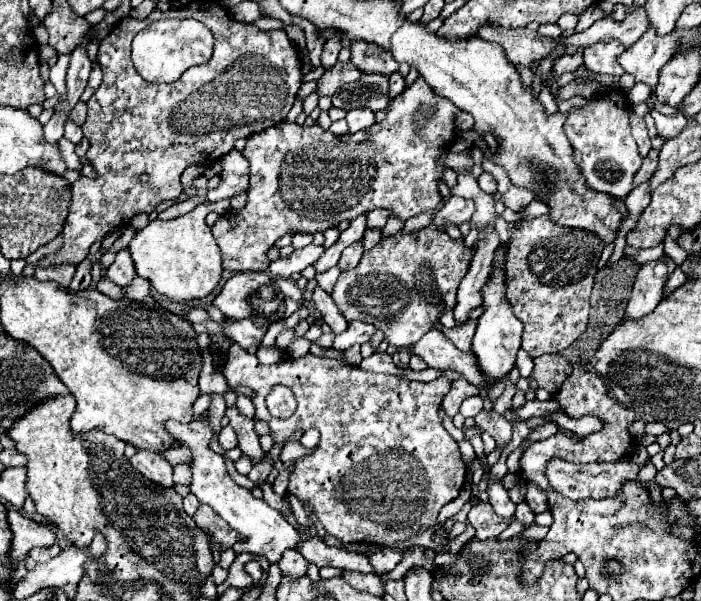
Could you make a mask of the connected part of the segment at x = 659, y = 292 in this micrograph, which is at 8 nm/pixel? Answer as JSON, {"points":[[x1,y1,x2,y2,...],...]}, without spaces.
{"points":[[670,256,640,266,632,296,628,300,626,318,642,318,660,304,660,300,664,298,664,286,668,282,668,276,676,270,676,266,678,264]]}

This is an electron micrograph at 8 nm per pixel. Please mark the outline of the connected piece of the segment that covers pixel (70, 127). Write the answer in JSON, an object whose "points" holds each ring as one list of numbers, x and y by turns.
{"points":[[69,116,67,117,65,128,64,128,64,137,71,141,74,144,79,143,83,136,82,128,73,122]]}

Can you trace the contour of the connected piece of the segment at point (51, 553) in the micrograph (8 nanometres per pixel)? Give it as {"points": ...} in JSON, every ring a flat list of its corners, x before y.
{"points":[[52,546,52,548,34,548,34,550,30,552,30,558,36,560,36,562,46,562,46,560,58,556,58,554,60,554,60,546]]}

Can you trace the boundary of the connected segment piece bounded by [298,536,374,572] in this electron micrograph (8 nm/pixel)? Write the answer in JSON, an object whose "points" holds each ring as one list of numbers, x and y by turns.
{"points":[[312,536,312,538,302,538,298,542,300,554,308,560,314,562,316,566,334,566,340,570,358,570,358,572,374,572,372,564,368,564,368,558,358,552,348,552,346,548,336,548,336,546,326,546,322,538]]}

